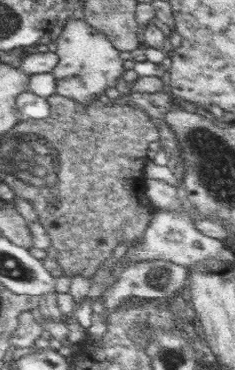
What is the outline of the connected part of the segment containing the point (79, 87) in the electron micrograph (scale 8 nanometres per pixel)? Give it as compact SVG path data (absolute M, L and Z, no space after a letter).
M70 17L62 29L60 35L54 41L55 53L58 55L58 64L52 70L56 77L56 93L78 102L80 110L90 104L93 98L99 94L105 94L105 90L116 85L116 80L128 66L120 57L118 51L106 35L94 29L82 19Z

